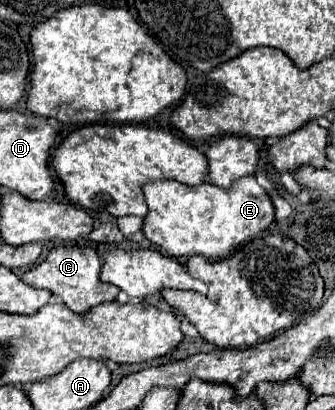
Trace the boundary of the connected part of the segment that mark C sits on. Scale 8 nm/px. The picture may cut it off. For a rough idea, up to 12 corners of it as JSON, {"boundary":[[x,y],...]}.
{"boundary":[[57,247],[21,279],[75,313],[115,301],[91,247]]}

